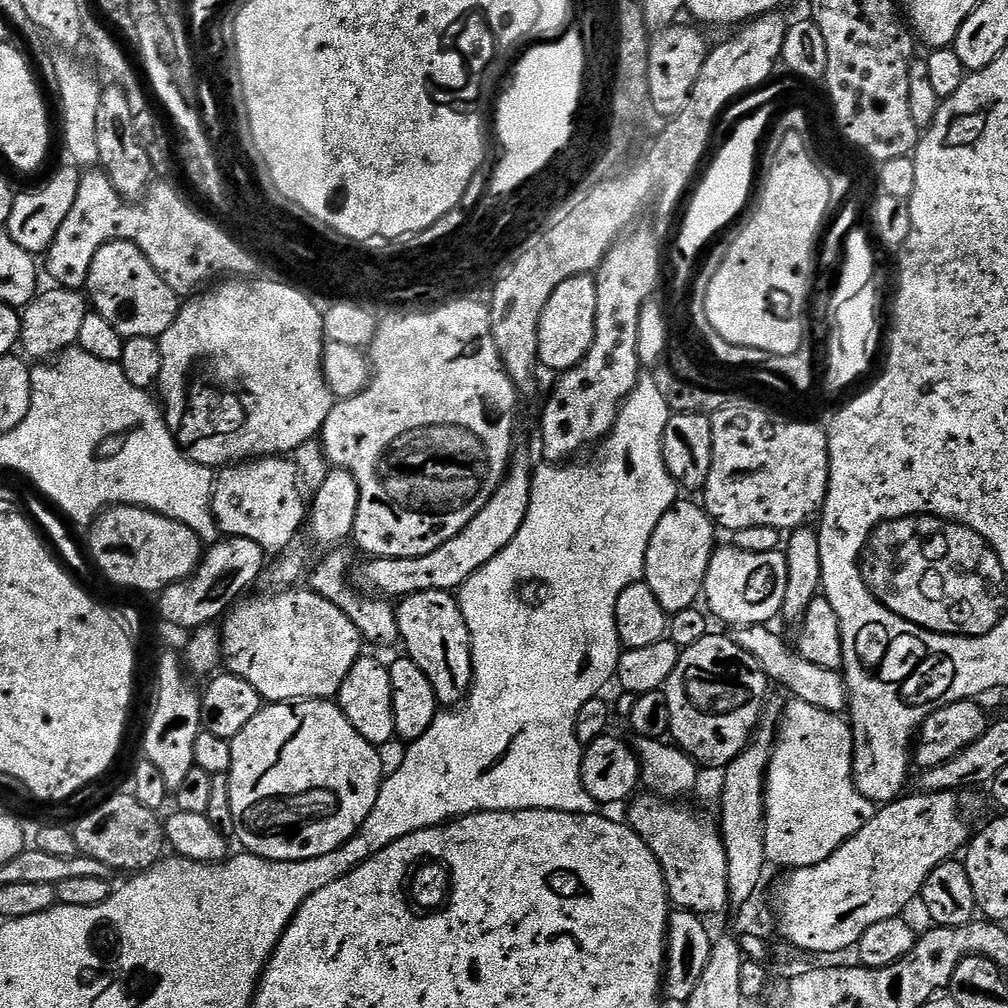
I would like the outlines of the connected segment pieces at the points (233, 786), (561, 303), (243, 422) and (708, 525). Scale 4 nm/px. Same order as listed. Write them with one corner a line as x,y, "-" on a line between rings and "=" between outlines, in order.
302,700
296,703
282,704
265,703
246,727
230,742
232,746
232,765
228,771
228,789
230,790
230,814
232,815
232,832
240,839
245,853
261,856
267,860
309,860
322,854
330,854
334,849
341,848
358,829
366,822
370,810
374,810
374,802
378,802
380,786
384,783
386,767
380,761
381,749
371,744
346,718
339,703
332,700
=
591,275
566,278
554,294
550,294
550,302
546,302
546,310
542,310
542,318
538,326
539,363
544,364
555,374
569,372
590,350
596,333
596,315
598,314
598,290
596,281
=
225,280
225,286
212,293
211,296
207,296
203,291
193,295
181,307
170,330
166,330
163,336
159,337
158,343
160,346
158,387
160,387
161,394
164,395
162,408
166,413
168,429
171,430
172,437
176,439
188,459
193,460
196,464
203,464
205,468
216,470
221,466
231,466
253,458
292,454
307,440
317,439
321,435
320,427
325,427
328,424
328,415
332,413
334,397
331,390
328,389
328,383
324,381
324,371
322,370
322,358
326,343
324,318
319,307
316,308
313,304
308,304
308,301
304,300
304,297
296,295
296,292
277,287
276,284
254,284
252,281
245,284
=
684,498
677,499
672,508
662,514
662,522
654,526
650,546
646,546
643,583
654,590
658,606
669,614
691,608
697,603
696,599
701,599
706,570
710,566
712,553
718,547
717,525
707,511
699,503
696,504

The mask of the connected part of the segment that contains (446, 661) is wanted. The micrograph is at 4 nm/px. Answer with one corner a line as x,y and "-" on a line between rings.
419,592
413,596
405,596
395,605
396,625
400,631
400,640
406,651
407,659
413,660
430,678
430,686
434,686
437,705
459,706
463,704
472,690
472,636
466,626
466,618
462,618
457,597
450,592

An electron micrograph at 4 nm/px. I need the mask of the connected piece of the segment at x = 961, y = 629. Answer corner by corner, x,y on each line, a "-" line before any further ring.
905,514
879,524
868,539
861,557
861,572
868,589
890,611
914,622
935,629
947,636
986,636
996,628
1004,612
1004,580
1006,573
993,548
965,524
942,520
927,514

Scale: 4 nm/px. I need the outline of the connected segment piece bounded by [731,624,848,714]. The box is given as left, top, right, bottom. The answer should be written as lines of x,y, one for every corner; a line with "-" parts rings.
763,624
740,626
731,633
732,640
746,650
762,666
773,685
781,684
789,693
789,697
810,702
810,706
818,706
818,710
843,713
848,707
848,687
843,675
837,670
826,670
822,666
814,666
814,662
806,662
795,647
792,648
771,627

